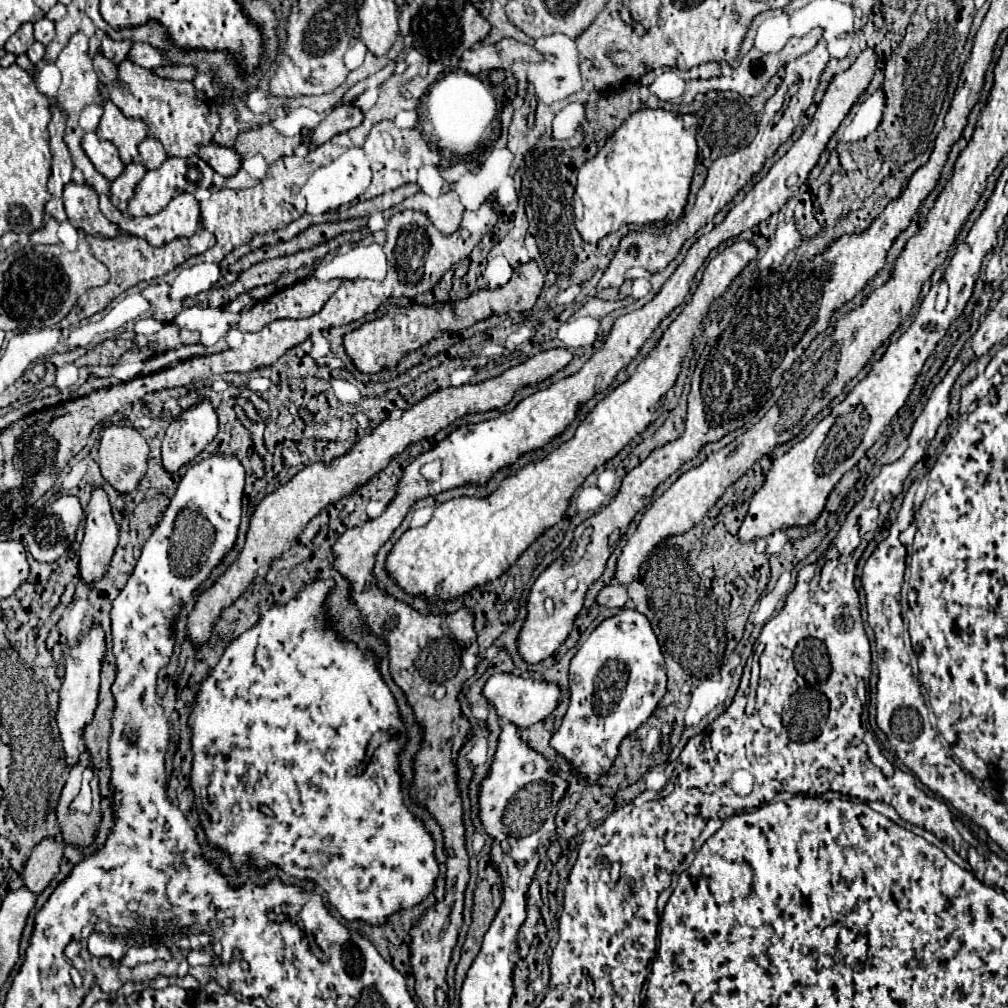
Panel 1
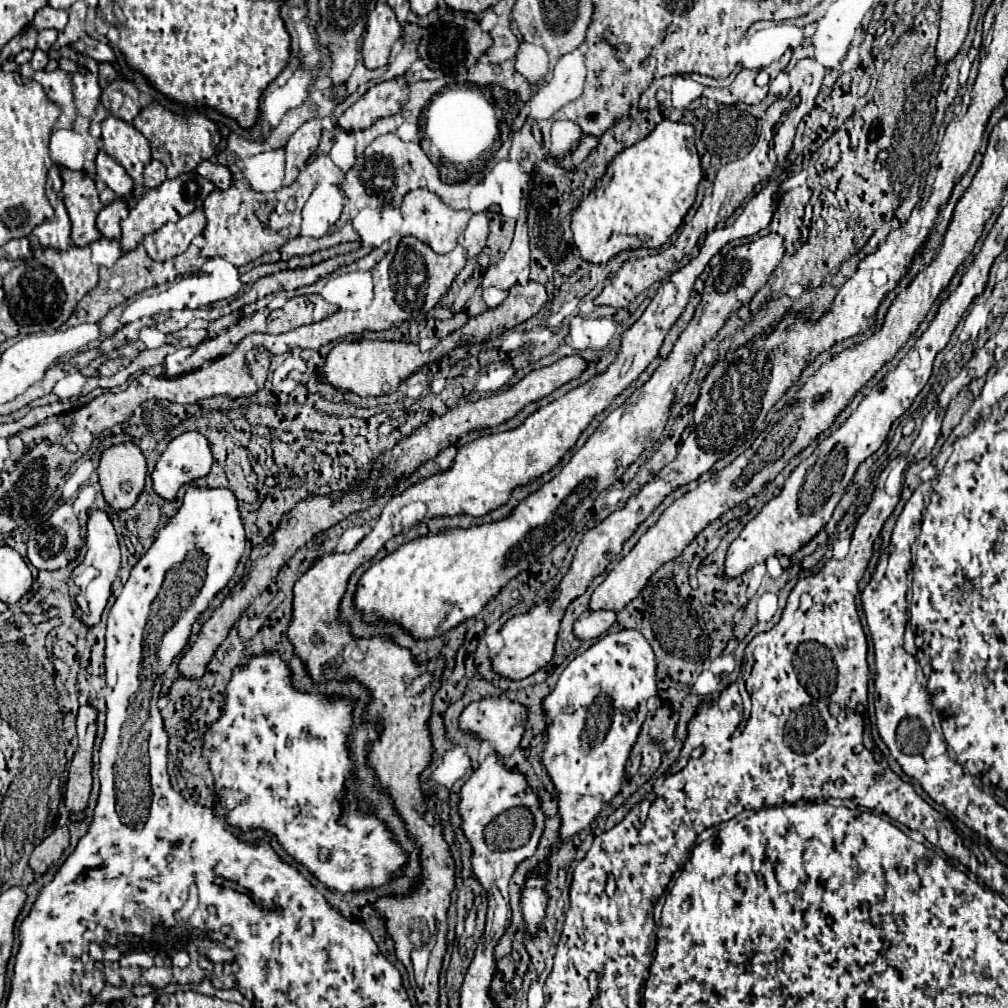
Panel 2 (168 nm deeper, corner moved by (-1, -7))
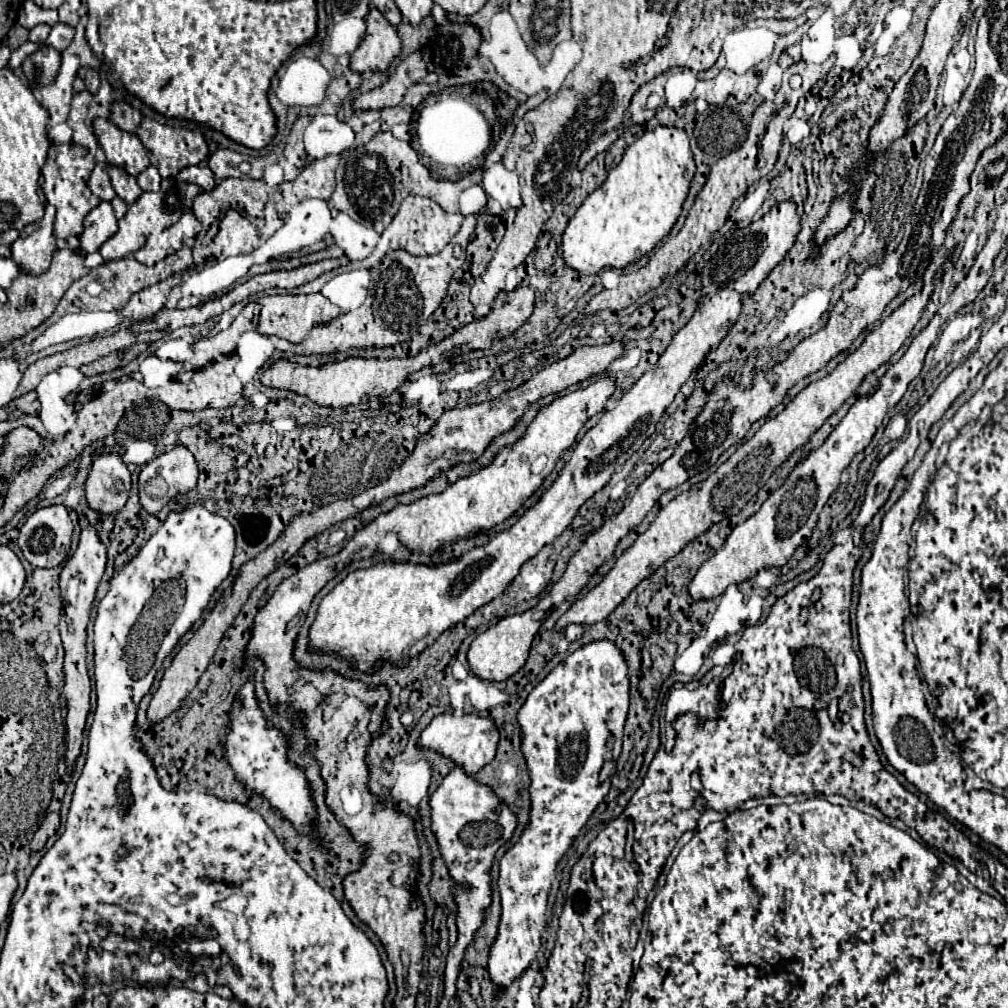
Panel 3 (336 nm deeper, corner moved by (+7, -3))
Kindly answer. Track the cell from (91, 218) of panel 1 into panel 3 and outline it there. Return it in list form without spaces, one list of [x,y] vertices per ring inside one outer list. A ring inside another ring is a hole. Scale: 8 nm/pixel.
[[[51,143],[43,177],[45,177],[45,197],[49,205],[53,205],[57,211],[53,223],[53,235],[57,239],[67,239],[71,235],[79,237],[83,231],[85,215],[99,205],[99,197],[95,197],[87,187],[93,167],[95,167],[95,159],[85,147],[77,143]]]

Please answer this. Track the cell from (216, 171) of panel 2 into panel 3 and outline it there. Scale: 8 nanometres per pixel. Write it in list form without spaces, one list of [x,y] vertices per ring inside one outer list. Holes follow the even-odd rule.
[[[195,165],[195,167],[185,167],[179,171],[177,175],[179,181],[185,183],[193,183],[197,187],[201,187],[203,191],[211,191],[215,187],[215,177],[213,171],[207,165]]]

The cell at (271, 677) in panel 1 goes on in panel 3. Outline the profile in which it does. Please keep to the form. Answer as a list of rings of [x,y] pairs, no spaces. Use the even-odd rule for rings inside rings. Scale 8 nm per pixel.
[[[247,681],[231,711],[231,733],[225,741],[227,761],[233,767],[233,773],[249,791],[257,791],[263,795],[271,807],[279,809],[285,819],[289,819],[299,833],[313,833],[311,821],[315,819],[315,805],[311,801],[311,793],[307,789],[307,779],[301,767],[293,767],[287,763],[287,741],[279,729],[269,729],[263,719],[261,709],[253,697],[253,681]]]

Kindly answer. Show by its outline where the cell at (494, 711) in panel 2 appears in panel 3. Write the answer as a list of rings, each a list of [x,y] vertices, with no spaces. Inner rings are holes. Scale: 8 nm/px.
[[[443,713],[443,715],[437,715],[423,729],[417,745],[423,749],[437,751],[439,755],[443,755],[443,757],[451,759],[455,765],[459,765],[467,775],[475,775],[481,767],[485,767],[495,757],[497,741],[499,741],[499,733],[497,733],[497,727],[493,725],[491,719],[481,717],[477,713],[461,715],[461,717],[451,715],[451,713]]]

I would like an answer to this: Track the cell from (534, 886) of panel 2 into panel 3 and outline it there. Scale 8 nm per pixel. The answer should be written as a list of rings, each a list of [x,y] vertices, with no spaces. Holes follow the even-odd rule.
[[[611,641],[589,643],[567,657],[565,665],[557,665],[527,697],[517,713],[521,725],[521,753],[529,771],[531,811],[529,823],[519,841],[501,857],[497,889],[501,895],[501,919],[493,945],[489,947],[487,973],[497,985],[497,997],[531,965],[535,959],[541,937],[545,931],[545,909],[551,881],[555,879],[557,863],[563,859],[573,839],[585,827],[595,807],[609,793],[609,767],[607,761],[617,761],[623,741],[623,725],[629,711],[629,675],[621,651]]]

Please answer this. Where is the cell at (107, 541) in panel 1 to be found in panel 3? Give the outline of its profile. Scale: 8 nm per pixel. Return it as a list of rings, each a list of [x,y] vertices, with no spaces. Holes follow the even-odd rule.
[[[85,527],[81,531],[81,541],[79,541],[77,551],[73,553],[73,557],[65,563],[65,567],[61,571],[63,613],[61,613],[59,629],[61,629],[63,647],[65,647],[63,693],[67,697],[67,717],[65,717],[67,735],[65,735],[65,743],[67,743],[67,767],[69,767],[69,771],[73,771],[73,761],[79,757],[83,727],[85,727],[85,719],[89,715],[91,685],[89,685],[87,667],[85,667],[85,643],[87,643],[85,627],[89,623],[89,613],[91,613],[91,607],[93,607],[97,585],[99,585],[99,581],[103,577],[103,571],[105,571],[105,561],[107,561],[107,547],[99,541],[97,531],[93,527]]]

